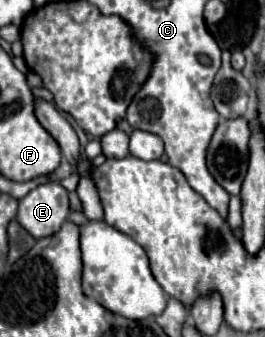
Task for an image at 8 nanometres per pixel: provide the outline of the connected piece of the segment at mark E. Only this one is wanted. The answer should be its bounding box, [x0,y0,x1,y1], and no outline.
[16,182,68,240]

